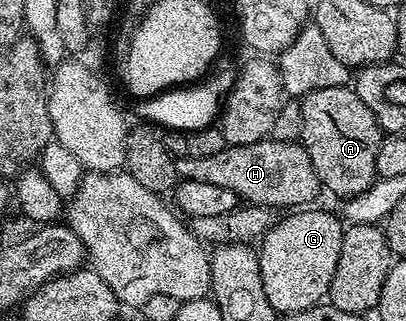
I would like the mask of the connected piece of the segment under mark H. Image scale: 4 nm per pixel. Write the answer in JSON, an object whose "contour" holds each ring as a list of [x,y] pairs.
{"contour":[[[275,138],[260,139],[251,145],[226,146],[211,157],[174,158],[175,169],[181,179],[207,181],[207,185],[220,185],[231,189],[240,200],[255,207],[274,209],[301,209],[323,188],[307,155],[307,149],[300,142],[279,141]]]}

